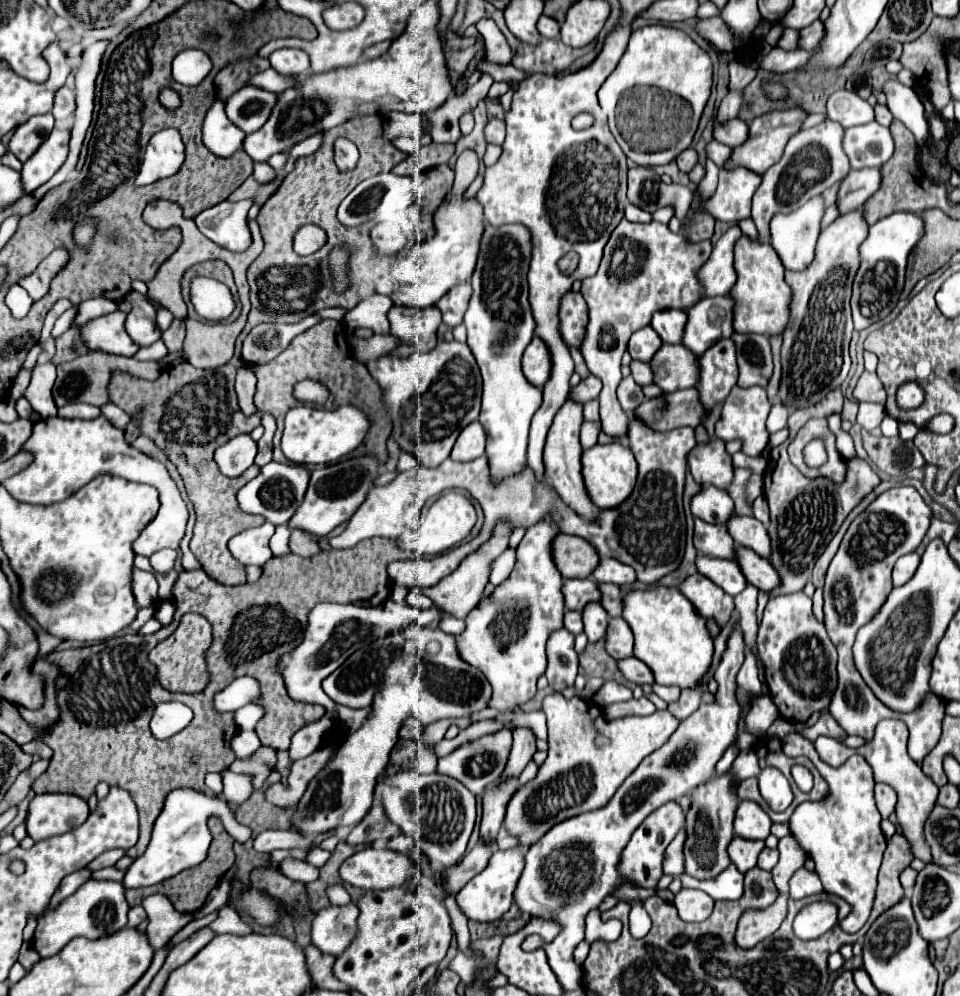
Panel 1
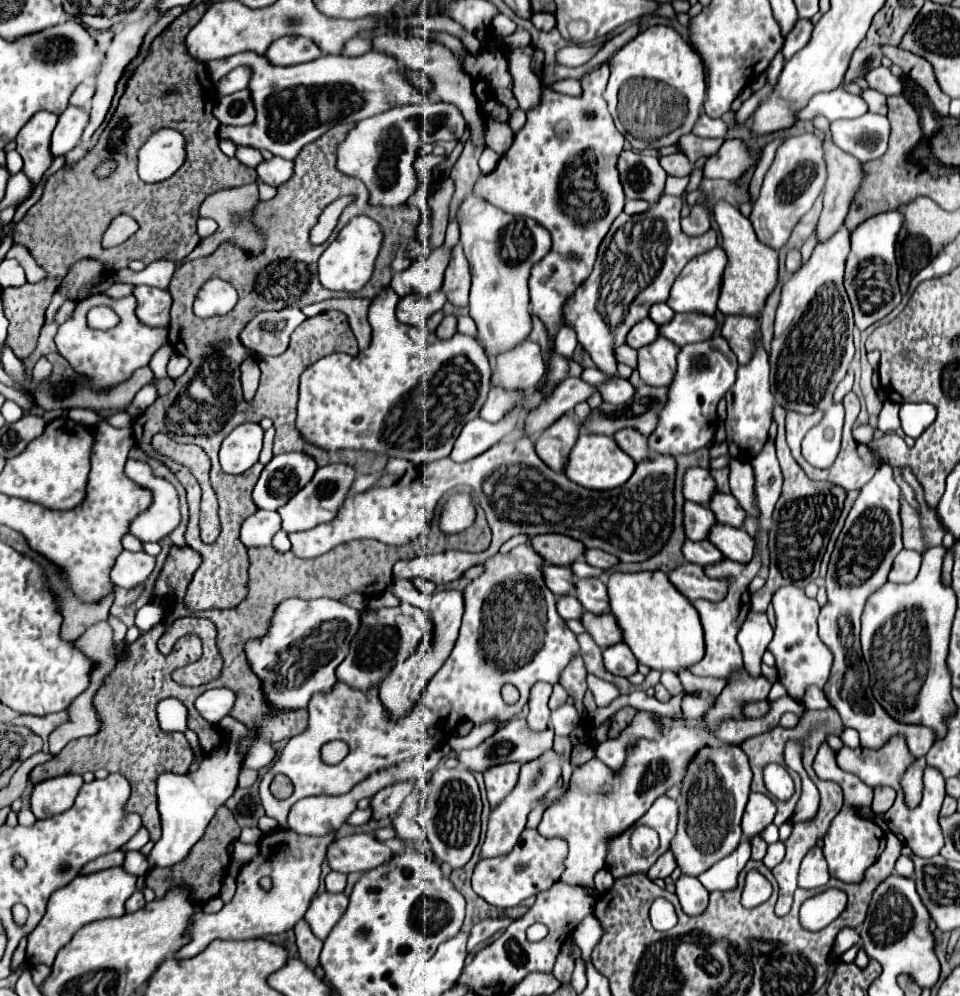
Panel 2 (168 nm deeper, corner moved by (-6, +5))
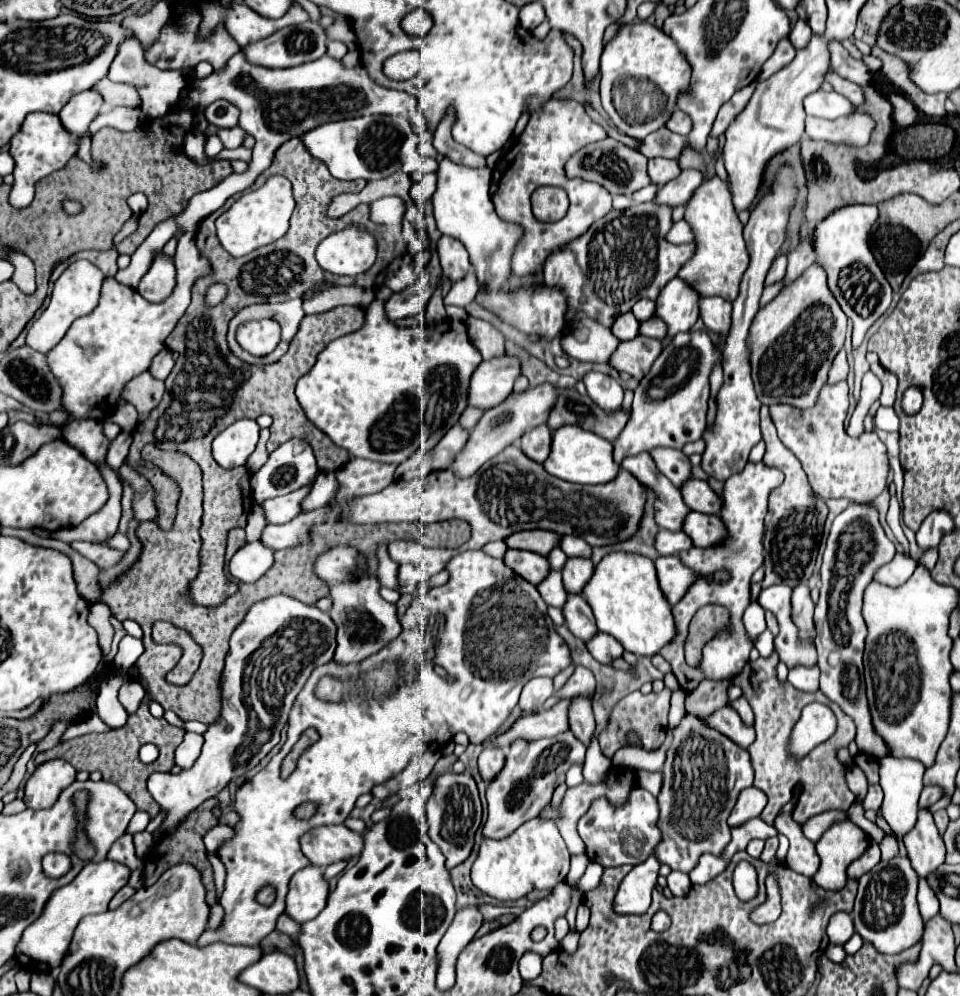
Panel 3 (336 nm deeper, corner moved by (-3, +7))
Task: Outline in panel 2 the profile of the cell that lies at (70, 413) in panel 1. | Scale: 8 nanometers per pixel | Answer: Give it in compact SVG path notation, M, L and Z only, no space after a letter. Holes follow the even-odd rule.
M72 409L68 411L68 419L80 423L80 425L94 425L100 417L94 411L86 411L86 409Z

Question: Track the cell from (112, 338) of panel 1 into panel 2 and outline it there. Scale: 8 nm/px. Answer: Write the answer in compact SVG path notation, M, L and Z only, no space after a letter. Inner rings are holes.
M96 293L80 301L72 317L58 327L58 333L54 337L58 353L72 365L72 369L76 369L76 373L90 379L92 391L106 391L114 385L124 383L138 367L148 365L156 349L160 349L168 341L168 329L140 323L134 311L136 311L134 295L114 299L114 297L108 297L106 293ZM96 305L108 305L110 309L114 309L116 315L120 317L120 323L108 331L90 329L86 323L86 313Z

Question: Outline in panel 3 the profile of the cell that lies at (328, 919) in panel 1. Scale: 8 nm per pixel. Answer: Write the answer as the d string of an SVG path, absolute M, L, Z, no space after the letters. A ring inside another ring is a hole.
M309 865L293 875L289 883L285 913L297 923L307 923L325 909L327 897L329 885L323 879L323 871L315 865Z

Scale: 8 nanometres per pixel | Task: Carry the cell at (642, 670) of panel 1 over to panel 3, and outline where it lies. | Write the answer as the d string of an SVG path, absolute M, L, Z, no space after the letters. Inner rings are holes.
M599 633L591 641L587 641L587 649L603 665L611 665L615 659L623 657L623 653L625 653L621 643L617 643L617 639L613 639L611 635L605 635L605 633Z

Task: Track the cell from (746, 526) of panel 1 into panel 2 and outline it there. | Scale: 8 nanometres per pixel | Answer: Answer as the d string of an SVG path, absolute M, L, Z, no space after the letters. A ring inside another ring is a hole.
M716 491L716 493L710 497L708 509L714 513L716 521L726 523L726 525L742 527L744 517L746 517L746 511L738 505L738 501L734 499L734 495L730 495L730 493L720 493L720 491Z

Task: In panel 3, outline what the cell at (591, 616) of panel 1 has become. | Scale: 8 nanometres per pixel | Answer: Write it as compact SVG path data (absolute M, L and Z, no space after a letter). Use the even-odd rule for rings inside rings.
M571 557L567 559L565 567L563 567L563 585L567 589L567 593L575 593L581 595L585 583L589 583L589 579L593 577L593 563L591 559L577 559Z

